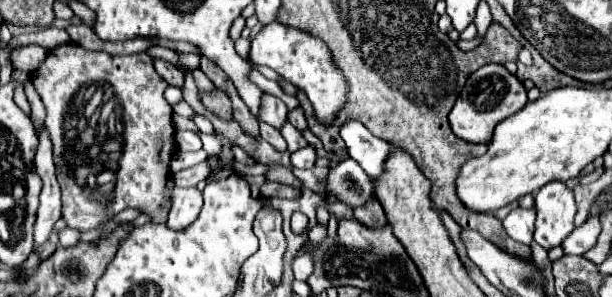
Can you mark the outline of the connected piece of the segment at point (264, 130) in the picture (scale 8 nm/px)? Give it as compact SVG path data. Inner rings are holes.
M261 123L261 139L265 139L267 143L271 143L279 153L287 151L287 143L285 143L283 135L279 131L275 131L273 127L269 127L267 123Z

